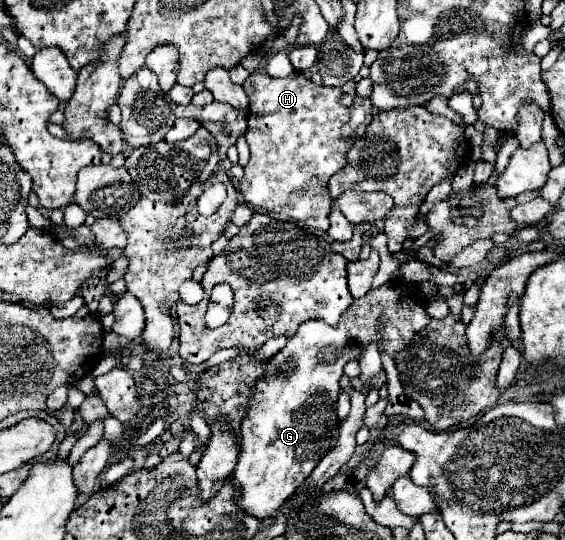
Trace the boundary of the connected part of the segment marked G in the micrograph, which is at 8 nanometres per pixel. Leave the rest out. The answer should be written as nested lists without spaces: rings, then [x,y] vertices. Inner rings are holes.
[[[381,286],[377,290],[369,290],[363,298],[355,300],[353,306],[343,314],[339,324],[335,328],[327,326],[325,322],[319,320],[307,320],[299,326],[295,336],[289,338],[283,350],[279,350],[271,360],[265,364],[265,374],[255,382],[253,394],[247,398],[249,408],[245,410],[245,416],[241,420],[241,450],[239,458],[235,464],[235,470],[231,478],[235,484],[241,488],[239,494],[239,506],[253,514],[255,518],[263,520],[267,516],[273,516],[279,506],[301,486],[301,482],[313,472],[313,468],[319,464],[319,458],[327,454],[331,446],[331,434],[337,430],[339,418],[335,414],[335,404],[339,396],[339,378],[343,374],[343,366],[349,360],[357,360],[359,356],[359,346],[363,342],[379,342],[379,350],[389,352],[395,356],[419,330],[427,326],[431,320],[425,314],[423,300],[411,298],[415,290],[411,288],[395,288],[391,286]],[[383,322],[383,334],[375,334],[375,324]]]

